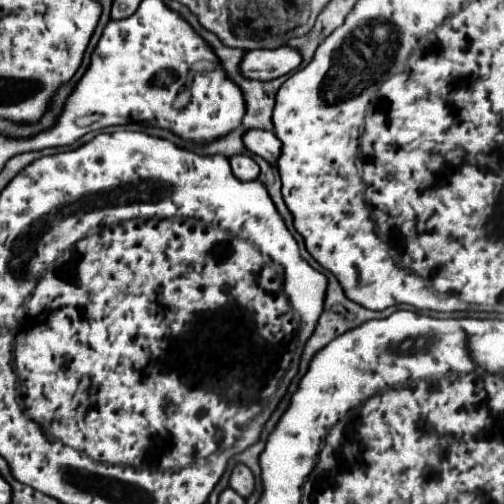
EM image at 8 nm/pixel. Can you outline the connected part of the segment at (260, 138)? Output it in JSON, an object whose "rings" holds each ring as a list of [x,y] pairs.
{"rings":[[[247,130],[243,134],[243,144],[249,152],[265,158],[269,164],[275,164],[281,154],[281,142],[277,142],[277,136],[265,130]]]}

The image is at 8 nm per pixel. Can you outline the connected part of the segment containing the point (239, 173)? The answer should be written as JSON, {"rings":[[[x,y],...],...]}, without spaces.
{"rings":[[[235,154],[235,156],[229,158],[229,160],[231,160],[233,174],[235,174],[239,180],[243,180],[243,182],[247,182],[247,180],[257,180],[257,176],[259,176],[259,166],[257,166],[257,162],[255,162],[249,154]]]}

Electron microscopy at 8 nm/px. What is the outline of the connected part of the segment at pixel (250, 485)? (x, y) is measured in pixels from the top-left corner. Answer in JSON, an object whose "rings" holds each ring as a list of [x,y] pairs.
{"rings":[[[237,464],[235,470],[231,472],[229,486],[231,486],[237,494],[241,494],[243,498],[249,498],[249,496],[253,494],[253,490],[255,490],[255,478],[253,478],[253,474],[251,474],[251,470],[249,470],[247,466]]]}

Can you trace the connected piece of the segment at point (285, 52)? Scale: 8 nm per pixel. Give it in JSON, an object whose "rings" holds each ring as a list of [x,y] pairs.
{"rings":[[[281,46],[275,50],[249,50],[241,60],[241,74],[249,80],[275,80],[293,72],[301,64],[297,50]]]}

